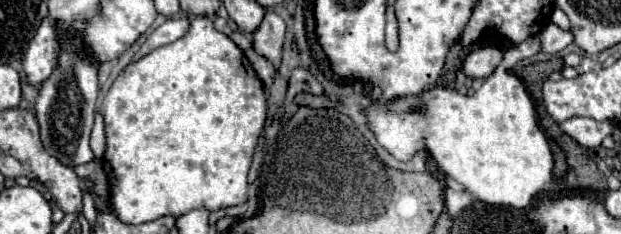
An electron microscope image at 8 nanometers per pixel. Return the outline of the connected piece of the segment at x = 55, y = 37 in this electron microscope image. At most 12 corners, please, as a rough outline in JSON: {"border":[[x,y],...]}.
{"border":[[54,20],[42,26],[24,54],[30,84],[52,74],[60,38]]}

